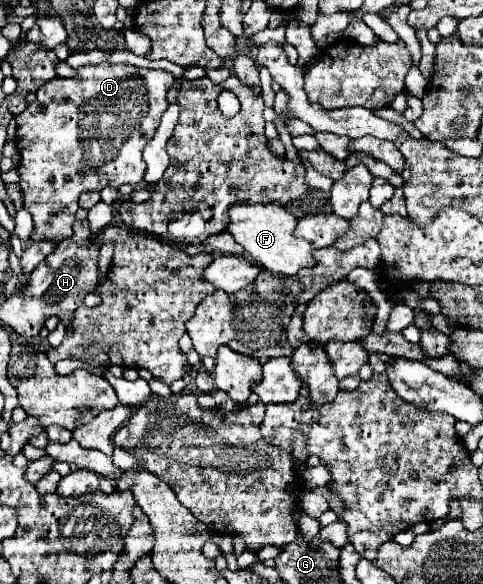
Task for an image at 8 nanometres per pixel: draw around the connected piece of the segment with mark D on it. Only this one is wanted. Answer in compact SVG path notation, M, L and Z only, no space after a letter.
M102 62L102 64L90 64L90 66L82 66L76 70L76 76L72 78L54 78L54 80L48 80L40 86L38 90L38 98L26 106L26 110L18 116L16 124L18 124L18 130L16 130L16 148L20 152L20 188L22 188L22 200L24 200L24 208L32 214L34 218L34 234L32 234L32 240L34 242L42 242L42 240L48 240L48 242L62 242L64 238L70 238L72 236L72 224L74 224L76 217L76 210L78 210L78 198L82 192L90 192L90 190L102 190L106 186L110 188L118 188L122 184L140 184L142 178L144 178L144 170L146 170L146 164L142 160L142 150L144 146L148 144L148 140L154 136L158 124L160 124L160 116L162 112L168 108L168 100L166 100L166 92L168 88L174 84L174 76L170 72L164 72L164 70L146 70L146 68L136 68L136 66L130 66L130 64L108 64L108 62Z

